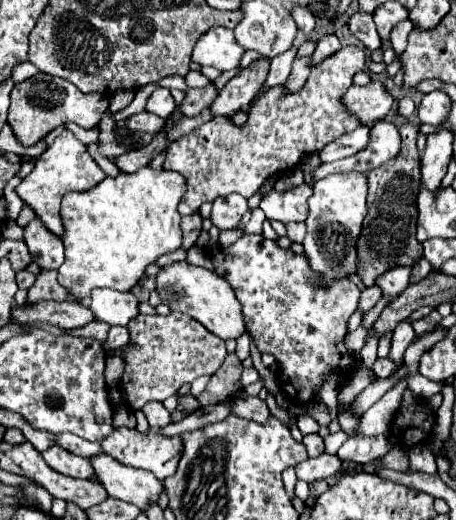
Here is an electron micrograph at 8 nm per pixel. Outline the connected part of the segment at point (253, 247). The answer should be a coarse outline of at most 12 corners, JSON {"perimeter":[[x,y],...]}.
{"perimeter":[[263,234],[205,250],[281,388],[307,404],[353,372],[361,290]]}

